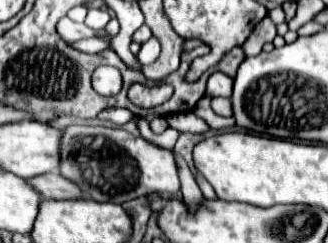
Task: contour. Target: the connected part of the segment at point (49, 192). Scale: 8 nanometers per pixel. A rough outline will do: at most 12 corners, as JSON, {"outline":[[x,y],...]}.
{"outline":[[59,173],[27,181],[45,199],[79,199],[81,189]]}

